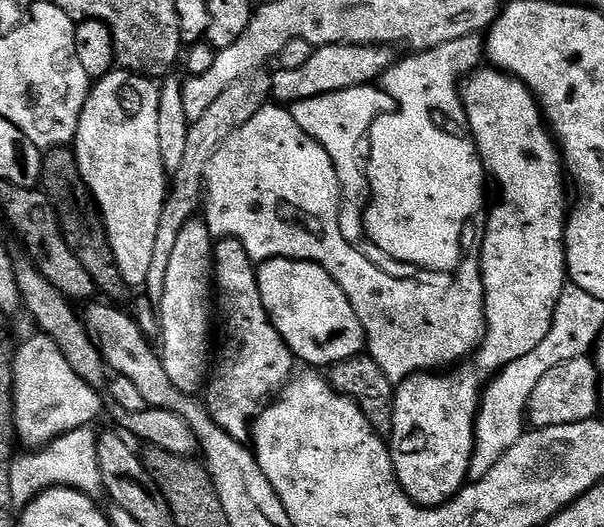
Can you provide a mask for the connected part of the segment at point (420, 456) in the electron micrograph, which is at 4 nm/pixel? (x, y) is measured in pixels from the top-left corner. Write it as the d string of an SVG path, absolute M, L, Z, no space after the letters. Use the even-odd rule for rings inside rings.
M485 70L472 72L461 87L461 103L465 107L468 134L473 136L473 144L477 146L477 155L485 166L488 178L492 182L494 179L501 190L501 200L494 205L493 212L492 207L488 212L489 224L485 227L485 240L479 248L479 278L485 290L485 330L471 361L454 366L448 373L411 375L399 384L393 397L393 430L387 443L399 485L413 502L430 509L443 506L447 500L460 493L469 479L473 431L477 427L477 410L481 408L481 396L487 383L485 371L500 373L507 365L511 365L511 361L533 354L539 341L543 341L551 329L557 302L567 285L567 175L563 170L557 140L553 138L537 98L530 93L526 83L520 83L504 71Z

